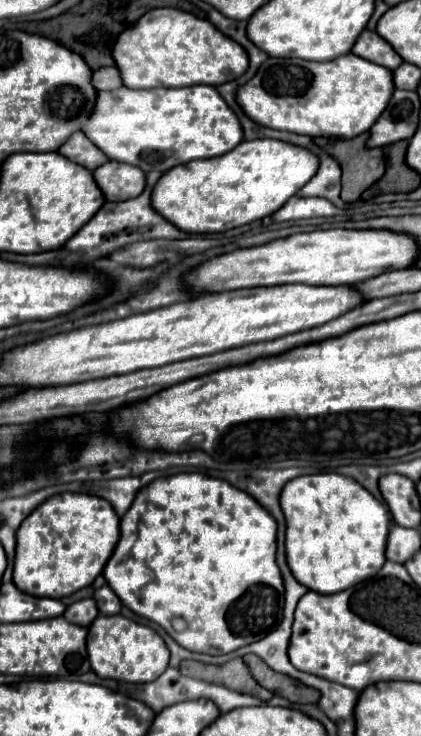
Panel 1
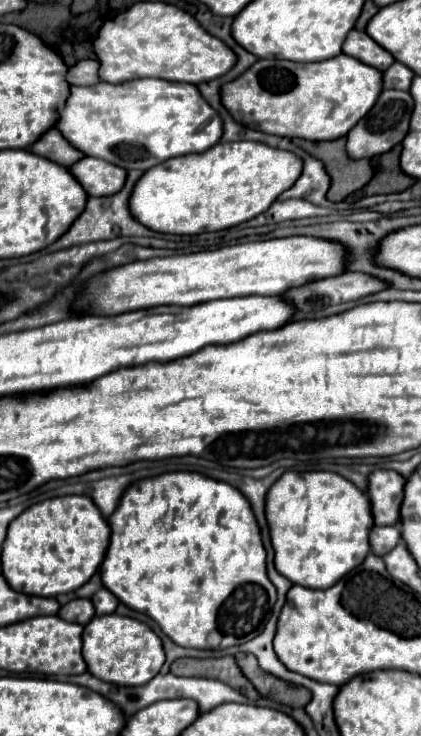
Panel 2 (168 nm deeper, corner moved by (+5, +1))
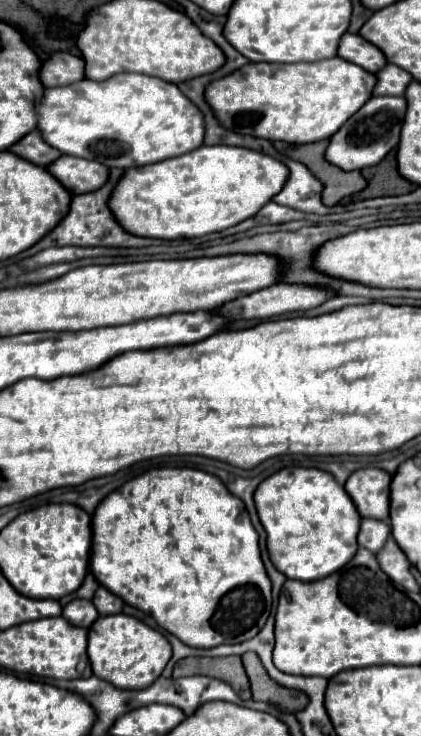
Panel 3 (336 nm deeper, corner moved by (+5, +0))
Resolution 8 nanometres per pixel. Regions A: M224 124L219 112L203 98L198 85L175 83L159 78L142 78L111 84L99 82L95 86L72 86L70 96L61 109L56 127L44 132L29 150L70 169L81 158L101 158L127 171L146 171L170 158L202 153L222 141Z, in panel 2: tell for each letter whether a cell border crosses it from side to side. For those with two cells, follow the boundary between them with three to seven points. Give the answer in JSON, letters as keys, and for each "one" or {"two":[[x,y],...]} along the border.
{"A":{"two":[[56,126],[70,143],[84,153],[85,157]]}}

